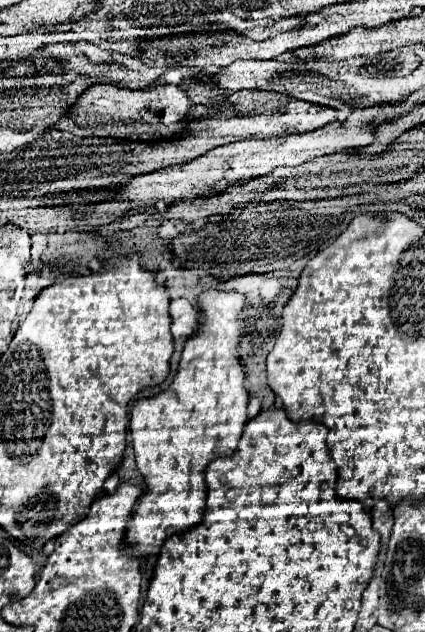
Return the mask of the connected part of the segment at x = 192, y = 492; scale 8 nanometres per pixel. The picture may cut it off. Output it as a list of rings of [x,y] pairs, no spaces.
[[[209,288],[199,294],[199,324],[193,336],[185,340],[185,348],[179,360],[177,374],[173,382],[151,398],[139,398],[131,408],[131,436],[137,458],[137,468],[145,476],[147,492],[139,500],[135,512],[129,516],[125,542],[135,546],[137,556],[159,554],[165,538],[181,534],[201,522],[205,510],[205,466],[223,454],[233,454],[239,444],[239,436],[247,422],[247,402],[249,392],[245,388],[245,366],[239,358],[241,346],[241,318],[251,308],[243,294],[233,290],[223,292]]]

